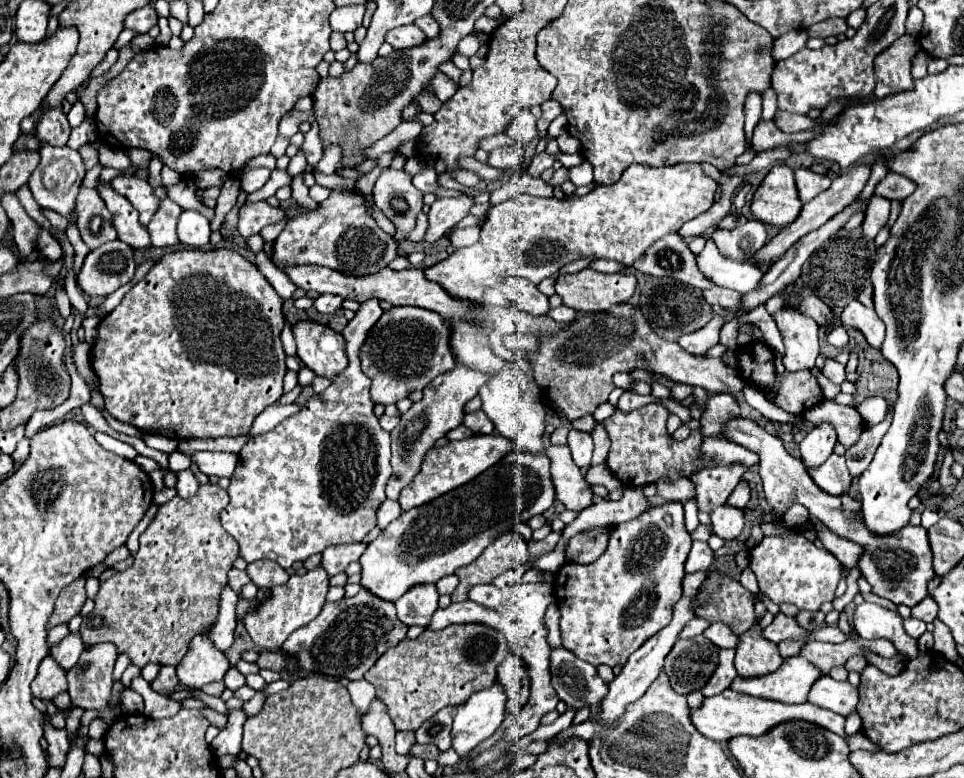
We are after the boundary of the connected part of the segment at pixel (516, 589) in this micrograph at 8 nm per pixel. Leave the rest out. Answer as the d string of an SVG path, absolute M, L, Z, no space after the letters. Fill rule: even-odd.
M530 557L527 563L519 565L517 568L512 568L493 580L492 584L499 589L511 589L509 602L501 610L485 610L485 608L477 606L475 602L465 600L465 602L449 604L447 608L439 608L433 614L433 618L431 618L429 626L427 626L429 630L443 630L449 624L475 622L475 624L485 624L485 626L489 626L489 628L493 628L493 630L503 634L503 636L499 636L499 644L505 644L507 652L503 656L499 654L499 658L504 659L508 652L517 654L521 658L523 666L527 668L527 674L529 674L529 680L531 680L531 698L525 704L525 708L521 710L521 714L517 716L517 724L519 724L523 734L531 734L539 726L541 716L551 712L551 710L555 710L555 706L559 702L559 698L557 698L557 694L555 694L555 690L551 686L551 674L549 674L551 646L547 644L547 628L545 628L545 622L543 622L547 606L555 602L555 590L553 590L553 584L547 584L547 582L541 582L541 584L520 582L523 574L531 568L535 561L536 558Z

